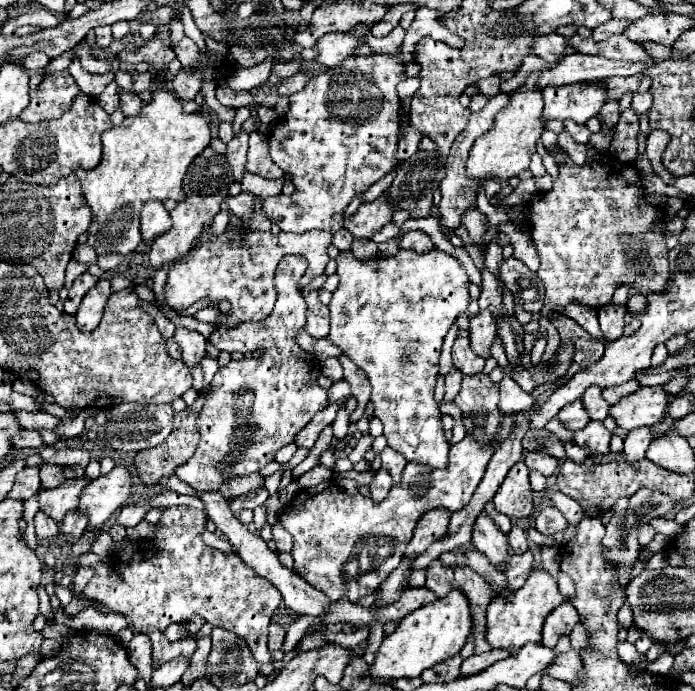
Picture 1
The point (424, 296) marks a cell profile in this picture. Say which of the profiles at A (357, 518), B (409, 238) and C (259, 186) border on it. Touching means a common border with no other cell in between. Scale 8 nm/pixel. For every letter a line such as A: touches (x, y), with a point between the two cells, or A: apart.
A: touches (431, 466)
B: touches (417, 250)
C: apart

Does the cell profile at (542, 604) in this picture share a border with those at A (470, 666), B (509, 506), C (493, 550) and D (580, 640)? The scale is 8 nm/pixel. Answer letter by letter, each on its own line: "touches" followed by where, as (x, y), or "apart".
A: touches (503, 649)
B: apart
C: apart
D: apart

